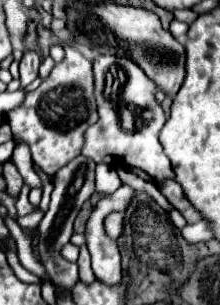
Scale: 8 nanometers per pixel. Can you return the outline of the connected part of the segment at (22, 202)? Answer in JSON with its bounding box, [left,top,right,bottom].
[16,191,33,216]

